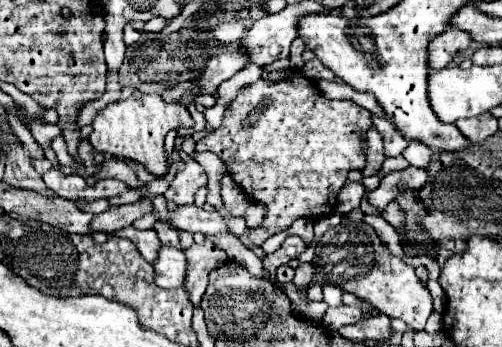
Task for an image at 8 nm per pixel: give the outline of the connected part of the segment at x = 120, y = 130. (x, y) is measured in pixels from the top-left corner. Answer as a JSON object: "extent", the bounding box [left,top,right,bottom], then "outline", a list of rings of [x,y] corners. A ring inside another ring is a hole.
{"extent":[90,93,192,177],"outline":[[[142,93],[140,97],[128,97],[124,101],[116,101],[116,103],[108,103],[104,109],[100,109],[92,121],[92,135],[90,135],[90,143],[94,147],[94,151],[102,151],[108,153],[112,157],[120,157],[120,159],[132,159],[140,165],[144,165],[152,175],[162,177],[168,171],[168,157],[164,151],[164,137],[170,129],[178,129],[178,127],[192,127],[192,115],[188,113],[188,107],[182,103],[166,103],[158,93]]]}

